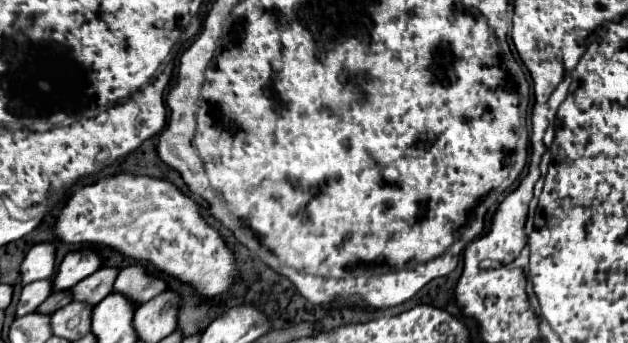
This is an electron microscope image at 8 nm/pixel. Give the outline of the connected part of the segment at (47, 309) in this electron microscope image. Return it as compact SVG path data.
M57 291L53 293L37 311L39 313L55 313L57 309L61 309L65 303L71 303L73 297L69 297L69 291Z

